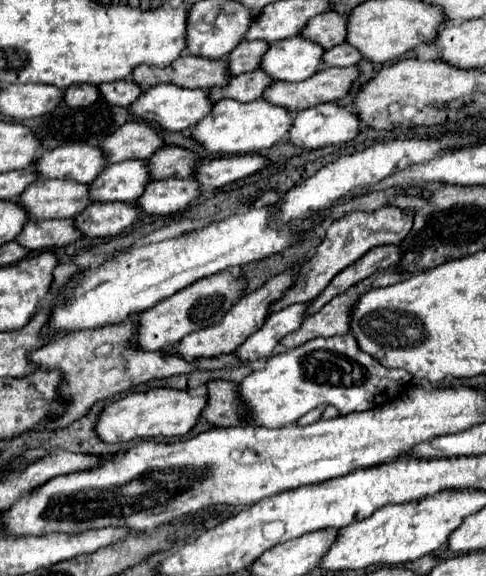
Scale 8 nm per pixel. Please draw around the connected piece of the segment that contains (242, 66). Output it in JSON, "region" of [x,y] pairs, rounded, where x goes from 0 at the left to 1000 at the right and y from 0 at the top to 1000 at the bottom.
{"region":[[[523,69],[523,73],[494,73],[469,97],[465,97],[465,115],[469,115],[469,128],[486,132],[486,128],[502,128],[502,125],[519,125],[531,118],[531,104],[539,101],[539,90],[547,90],[547,73],[539,69]]]}

